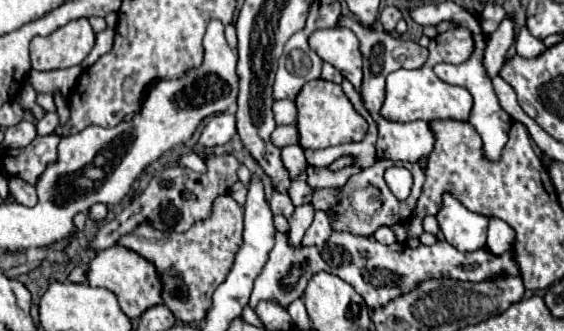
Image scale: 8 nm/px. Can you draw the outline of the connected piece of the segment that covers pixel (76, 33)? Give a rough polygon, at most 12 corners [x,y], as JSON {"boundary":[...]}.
{"boundary":[[76,19],[30,43],[32,69],[80,65],[96,33]]}

